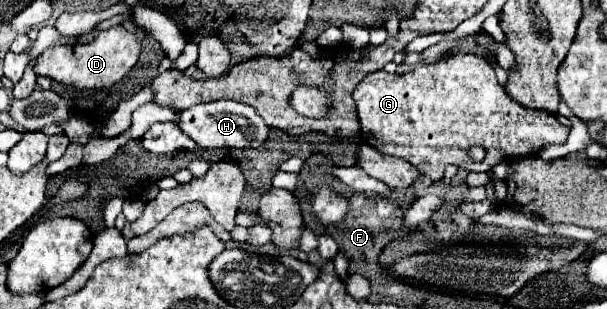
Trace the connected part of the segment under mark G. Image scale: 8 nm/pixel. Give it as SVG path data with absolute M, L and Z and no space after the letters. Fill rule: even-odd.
M456 54L448 60L438 60L434 64L420 64L410 74L390 74L383 69L368 74L356 88L354 100L362 124L362 140L384 154L392 154L408 160L420 172L428 174L432 180L442 178L448 164L458 164L472 172L488 172L498 164L502 154L536 154L546 144L564 144L570 128L562 126L554 114L546 110L526 110L518 106L498 84L492 66L476 54ZM474 144L484 146L486 158L474 162L470 158L470 148Z

